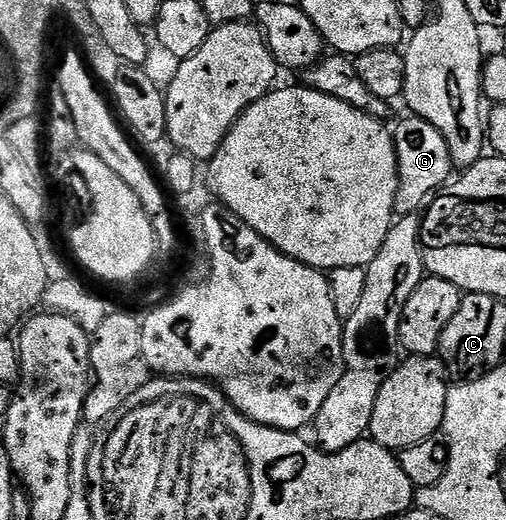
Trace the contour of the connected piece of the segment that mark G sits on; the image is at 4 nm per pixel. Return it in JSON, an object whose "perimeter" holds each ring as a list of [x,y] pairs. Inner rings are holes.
{"perimeter":[[[417,117],[403,118],[398,124],[399,127],[395,126],[392,131],[398,154],[398,196],[394,213],[401,217],[421,212],[447,186],[455,165],[448,141],[436,125],[428,125],[428,121]]]}

